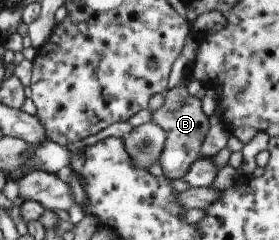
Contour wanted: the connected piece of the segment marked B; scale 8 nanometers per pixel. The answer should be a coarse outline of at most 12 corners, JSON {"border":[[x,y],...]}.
{"border":[[185,83],[165,90],[151,122],[165,133],[157,158],[184,178],[210,127]]}

